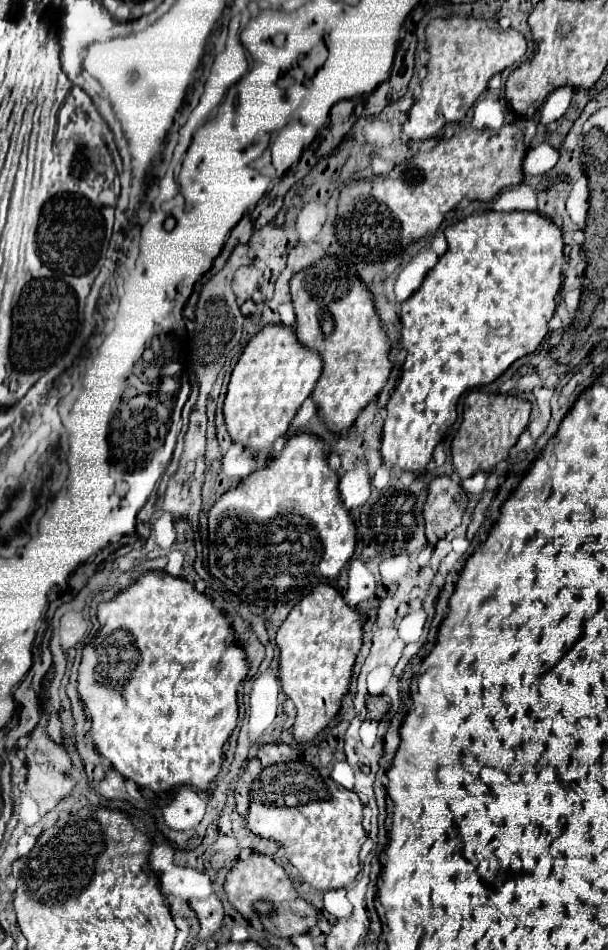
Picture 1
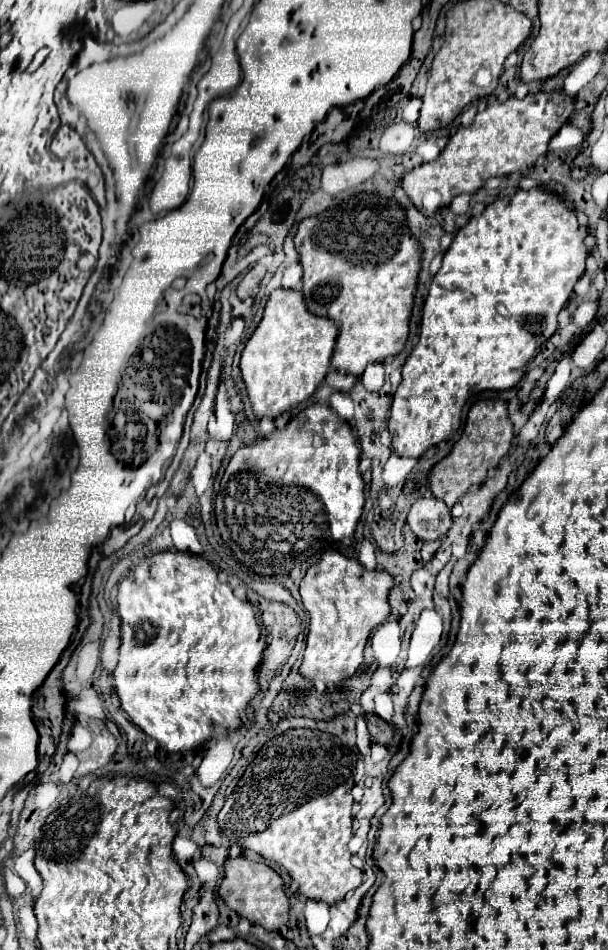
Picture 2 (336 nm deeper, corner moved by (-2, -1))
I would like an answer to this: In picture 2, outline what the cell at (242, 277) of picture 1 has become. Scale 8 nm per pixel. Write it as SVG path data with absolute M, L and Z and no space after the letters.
M257 264L255 268L251 268L245 276L243 276L243 280L239 282L239 286L237 286L237 296L243 300L243 298L249 298L251 294L253 294L253 290L259 286L259 282L261 282L261 278L265 276L265 272L267 272L267 268L263 266L263 264Z

